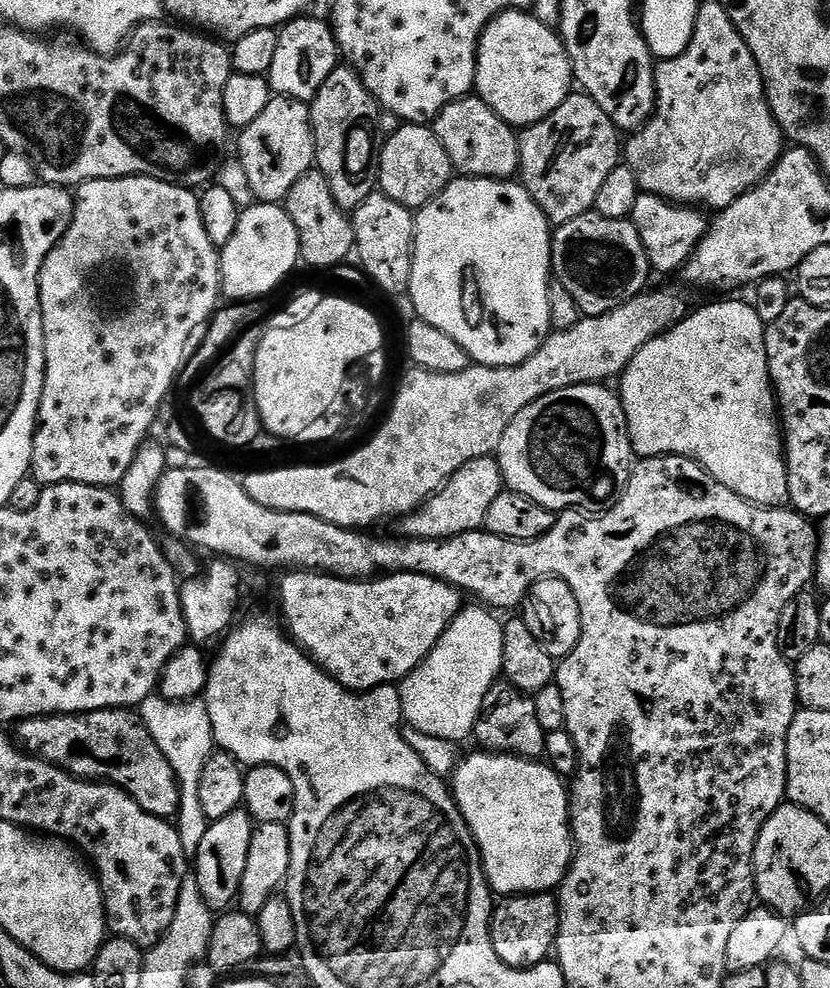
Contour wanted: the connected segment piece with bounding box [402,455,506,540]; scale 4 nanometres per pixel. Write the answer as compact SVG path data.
M495 455L474 458L455 472L436 495L403 517L403 535L414 540L449 540L458 534L481 531L486 522L486 510L490 510L494 498L505 488L504 475Z

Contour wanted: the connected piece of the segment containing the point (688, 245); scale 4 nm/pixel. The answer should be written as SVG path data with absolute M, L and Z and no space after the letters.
M641 192L638 202L634 202L634 210L630 217L634 230L638 230L638 238L642 238L642 246L646 250L649 269L656 272L676 272L683 269L684 263L694 254L694 250L708 233L710 220L701 209L695 206L674 204L663 200L649 192Z

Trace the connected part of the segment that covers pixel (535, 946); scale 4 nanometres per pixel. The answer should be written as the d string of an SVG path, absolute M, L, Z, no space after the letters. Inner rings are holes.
M529 892L501 899L495 905L490 927L494 950L506 966L535 968L543 965L543 960L553 955L556 935L560 929L560 905L557 897L546 892Z

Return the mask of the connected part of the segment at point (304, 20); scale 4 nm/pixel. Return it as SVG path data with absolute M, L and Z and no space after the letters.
M311 14L288 21L278 32L278 50L268 71L268 85L273 93L291 100L310 102L322 90L322 82L341 63L340 46L327 20L316 20Z

